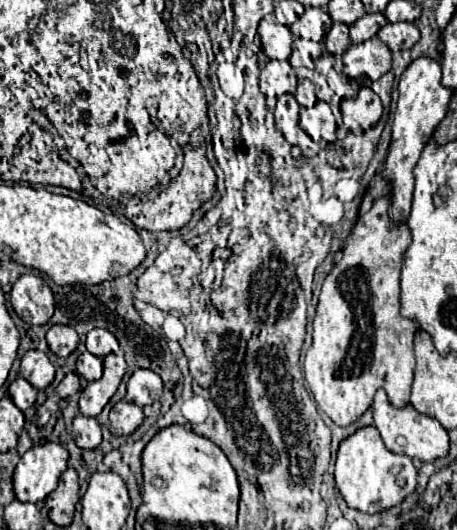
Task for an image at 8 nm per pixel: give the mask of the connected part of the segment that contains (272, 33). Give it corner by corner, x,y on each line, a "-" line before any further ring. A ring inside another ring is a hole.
262,20
258,26
258,34
262,40
262,50
268,58
288,60
292,52
292,34
290,28
278,22

